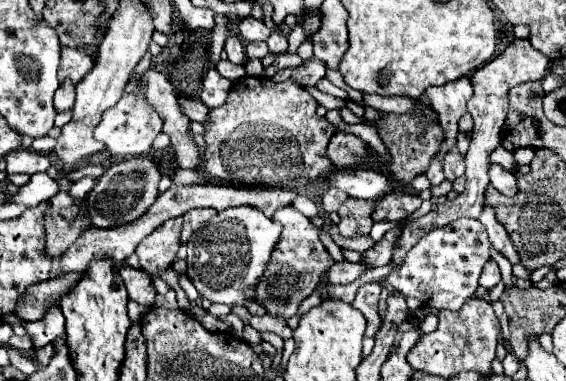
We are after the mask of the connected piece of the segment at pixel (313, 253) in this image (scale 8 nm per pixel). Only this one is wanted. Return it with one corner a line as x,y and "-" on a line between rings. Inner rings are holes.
280,208
272,220
280,222
284,230
276,244
276,250
272,252
272,260
266,264
264,276
260,276
260,284
256,284
256,302
266,308
266,314
288,320
290,316
298,314
302,300
316,290
334,260
320,242
318,228
296,208

